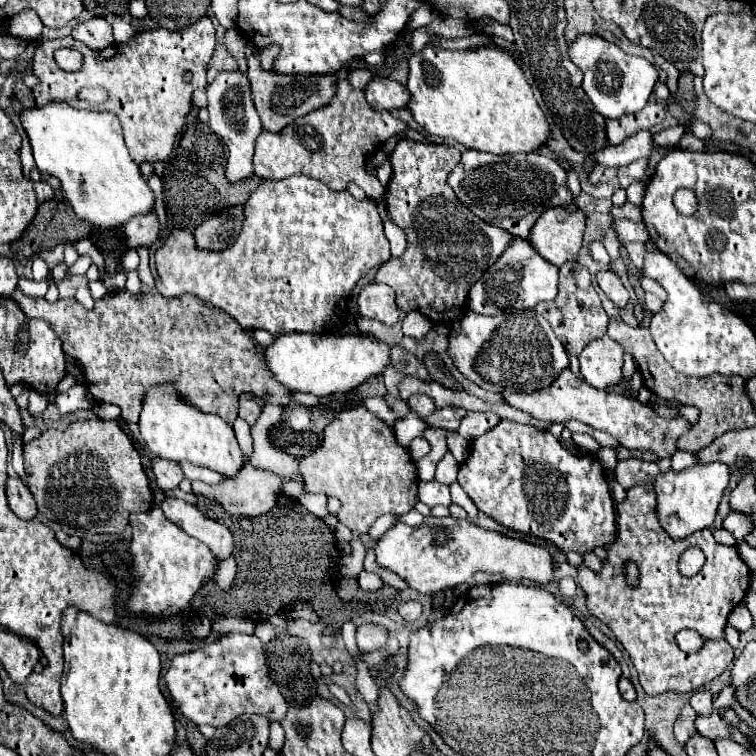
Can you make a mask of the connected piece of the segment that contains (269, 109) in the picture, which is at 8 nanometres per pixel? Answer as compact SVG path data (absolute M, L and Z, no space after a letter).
M246 43L244 49L248 63L248 77L252 87L252 99L262 119L266 131L278 133L294 119L308 115L310 111L326 107L338 89L338 75L274 75L274 71L264 71L260 65L260 51L252 43Z

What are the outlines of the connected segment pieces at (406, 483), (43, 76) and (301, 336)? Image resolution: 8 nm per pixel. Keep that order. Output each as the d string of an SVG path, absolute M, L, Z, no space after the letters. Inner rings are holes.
M364 407L342 411L324 429L322 445L300 459L300 475L304 477L308 493L322 491L342 501L342 509L336 517L354 531L352 556L340 560L340 574L345 577L357 577L363 569L366 550L358 537L366 533L380 515L404 515L418 501L418 475L410 453L396 443L392 427Z
M206 15L186 29L168 31L160 27L142 31L128 43L114 43L104 51L94 51L72 37L42 39L32 61L32 73L38 77L38 85L32 89L32 95L38 105L58 99L76 109L112 111L120 117L130 157L136 163L164 161L172 153L176 135L186 123L186 115L192 107L192 91L206 87L206 63L212 57L214 45L214 25ZM64 47L78 49L84 55L82 71L66 73L56 63L48 63L54 61L54 51ZM94 85L106 87L108 91L108 99L96 107L78 97L84 87Z
M284 333L274 339L264 351L266 369L274 373L278 383L290 391L300 391L316 397L344 393L368 377L382 373L390 355L390 345L378 339L332 333Z

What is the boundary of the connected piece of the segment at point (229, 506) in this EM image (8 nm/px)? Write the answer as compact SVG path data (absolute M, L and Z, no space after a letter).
M248 463L248 467L244 467L240 471L240 475L236 475L232 479L226 478L217 485L211 486L202 483L202 481L192 481L194 493L200 493L209 499L216 500L232 515L246 515L246 517L256 517L256 515L268 513L274 507L276 497L280 493L278 487L280 487L280 477L276 477L274 473L268 473L268 471L254 469L250 463Z

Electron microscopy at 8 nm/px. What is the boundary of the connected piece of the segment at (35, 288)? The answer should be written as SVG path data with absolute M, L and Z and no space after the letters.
M20 277L18 279L18 287L26 293L26 295L30 295L30 297L44 297L44 293L48 291L48 283L50 283L50 277L46 277L44 281L30 281L30 279L26 279L26 277Z

